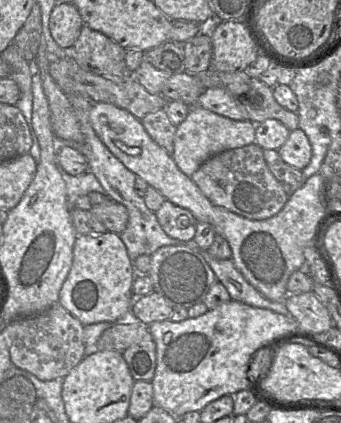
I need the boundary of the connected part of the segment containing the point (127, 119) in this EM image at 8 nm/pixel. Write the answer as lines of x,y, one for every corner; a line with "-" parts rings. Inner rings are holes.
93,102
89,118
97,136
127,169
146,181
149,186
158,190
166,200
181,208
189,210
197,222
205,222
212,225
216,234
223,236
228,241
232,251
231,259
236,268
252,286
269,300
276,302
285,301
289,295
287,291
288,279
303,265
305,261
304,249
307,246
311,246
313,249
312,237
316,225
324,212
325,184
320,173
316,173
309,177
301,188
289,196
285,206
278,214
265,220
250,220
211,203
192,181
191,177
186,176
178,168
172,155
169,155
162,147
152,140
144,129
141,120
137,119
127,110
112,104

